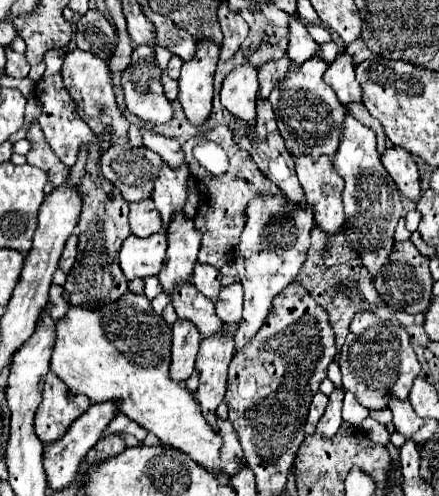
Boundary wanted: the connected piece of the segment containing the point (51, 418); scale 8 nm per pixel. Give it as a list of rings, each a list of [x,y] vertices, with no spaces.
[[[49,373],[45,377],[43,387],[43,401],[35,413],[35,433],[37,437],[45,441],[53,441],[57,437],[63,437],[71,423],[79,419],[91,405],[91,399],[85,395],[73,395],[57,379],[57,375]]]

